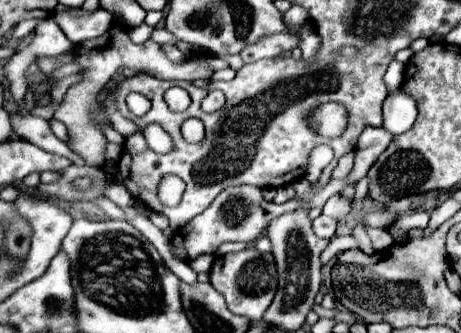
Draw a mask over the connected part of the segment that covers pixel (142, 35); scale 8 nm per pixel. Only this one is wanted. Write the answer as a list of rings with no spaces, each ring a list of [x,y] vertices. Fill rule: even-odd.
[[[143,22],[141,26],[137,26],[137,28],[129,28],[129,30],[127,30],[127,34],[131,36],[131,40],[133,40],[133,42],[137,42],[137,44],[141,44],[141,42],[149,40],[149,38],[151,38],[151,32],[153,32],[153,28],[151,28],[151,26],[147,26],[145,22]]]

